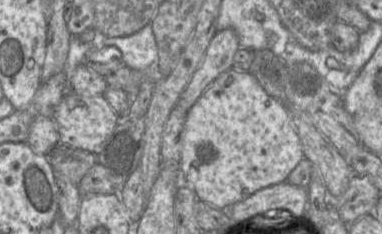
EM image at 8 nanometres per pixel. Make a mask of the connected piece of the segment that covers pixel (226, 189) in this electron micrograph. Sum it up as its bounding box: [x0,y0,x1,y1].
[181,68,304,210]

